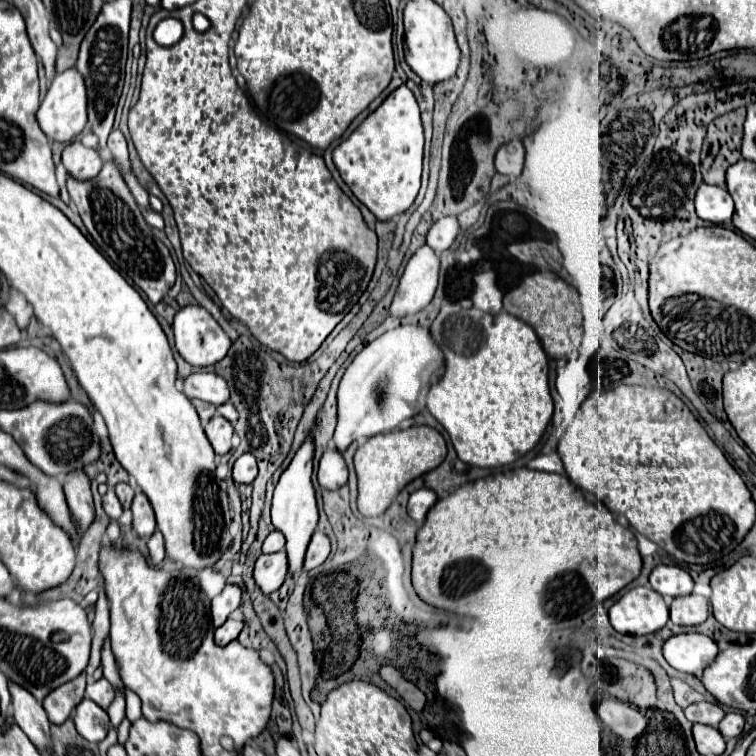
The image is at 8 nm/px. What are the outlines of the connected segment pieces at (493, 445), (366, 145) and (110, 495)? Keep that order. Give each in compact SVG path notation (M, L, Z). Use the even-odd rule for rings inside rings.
M489 269L489 271L477 273L473 277L473 285L475 285L473 297L471 297L473 304L470 298L460 300L460 305L445 303L439 315L435 317L435 321L431 323L431 335L435 343L439 345L439 349L443 351L445 371L431 385L427 393L427 409L449 433L451 443L457 451L457 457L463 463L469 463L475 467L500 468L512 464L515 459L531 451L541 439L551 419L553 399L549 395L549 383L547 383L549 367L547 367L547 355L535 331L527 323L519 321L517 317L501 311L503 293L497 287L495 271Z
M407 85L397 87L371 115L363 119L363 123L347 137L343 139L335 151L333 151L333 163L341 175L341 179L347 183L347 187L353 191L353 195L379 219L387 221L395 215L401 215L411 207L411 203L417 197L419 181L421 181L421 161L423 161L423 123L419 115L419 105L415 101L415 95L407 89Z
M109 489L105 495L103 495L103 509L105 509L105 513L113 519L113 521L117 521L119 519L119 515L121 515L121 503L119 503L119 499L117 499L117 495L115 495L115 491L113 489Z

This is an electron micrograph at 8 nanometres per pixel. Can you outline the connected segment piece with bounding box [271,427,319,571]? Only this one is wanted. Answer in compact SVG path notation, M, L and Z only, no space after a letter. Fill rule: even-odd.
M315 427L307 433L305 443L295 453L289 467L281 473L281 479L273 493L273 505L271 505L271 521L277 531L281 531L287 539L287 557L289 557L289 571L295 571L303 567L303 555L307 551L309 539L317 525L317 503L315 503L315 491L311 483L313 473L313 455L315 455Z

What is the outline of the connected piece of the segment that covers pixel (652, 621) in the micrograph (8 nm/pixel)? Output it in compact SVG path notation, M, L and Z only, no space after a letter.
M633 587L609 609L609 619L619 633L649 635L667 623L669 607L651 587Z

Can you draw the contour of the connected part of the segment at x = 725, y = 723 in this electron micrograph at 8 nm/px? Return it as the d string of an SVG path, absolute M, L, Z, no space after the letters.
M729 711L725 715L725 719L719 723L719 731L721 731L721 735L725 739L737 737L743 731L743 715L741 713L735 713L735 711Z

